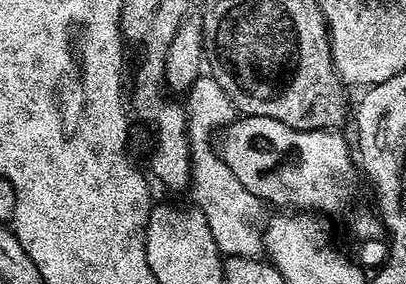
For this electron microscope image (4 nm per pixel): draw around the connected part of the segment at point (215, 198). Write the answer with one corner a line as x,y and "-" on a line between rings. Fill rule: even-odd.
202,142
193,147
188,155
188,194
191,194
193,205
204,212
204,220
212,232
212,240
216,240
219,251
223,255
238,258
258,258
263,253
262,235
254,222
261,223
264,203
252,196
248,188
224,164
215,147

